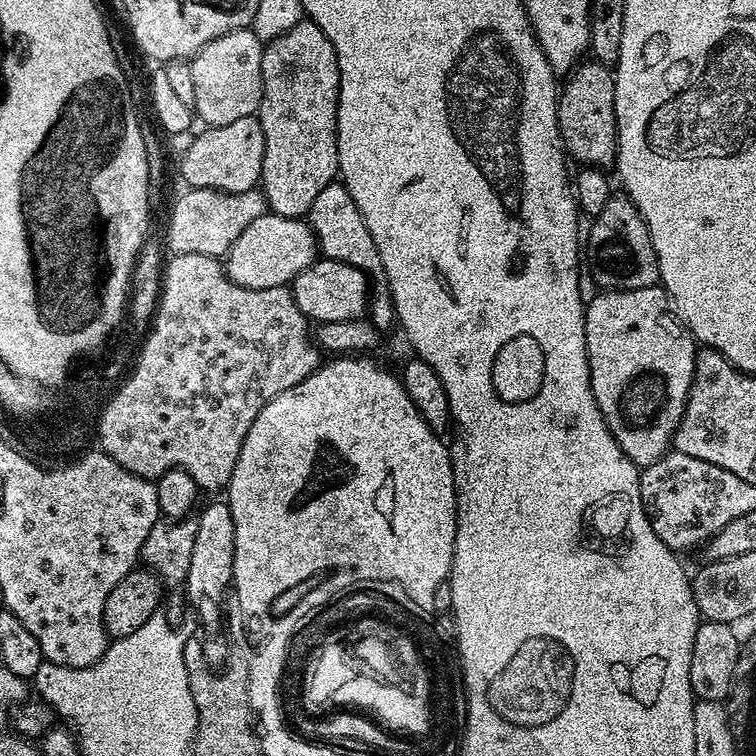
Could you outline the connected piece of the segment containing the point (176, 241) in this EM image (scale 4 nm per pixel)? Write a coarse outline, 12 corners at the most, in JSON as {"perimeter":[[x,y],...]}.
{"perimeter":[[187,189],[175,202],[175,255],[217,258],[265,215],[263,191]]}

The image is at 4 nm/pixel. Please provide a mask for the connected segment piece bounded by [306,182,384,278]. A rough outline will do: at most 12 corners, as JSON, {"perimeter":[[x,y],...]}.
{"perimeter":[[343,183],[314,198],[306,219],[323,259],[372,278],[378,246]]}

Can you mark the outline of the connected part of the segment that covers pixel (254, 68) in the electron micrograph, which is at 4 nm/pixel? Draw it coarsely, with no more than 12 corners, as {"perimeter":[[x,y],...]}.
{"perimeter":[[251,27],[190,63],[208,126],[256,116],[264,44]]}

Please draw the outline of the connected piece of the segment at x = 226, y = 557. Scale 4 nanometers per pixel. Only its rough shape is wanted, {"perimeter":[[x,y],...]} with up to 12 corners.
{"perimeter":[[227,503],[195,517],[186,587],[204,627],[220,632],[220,603],[234,570]]}

